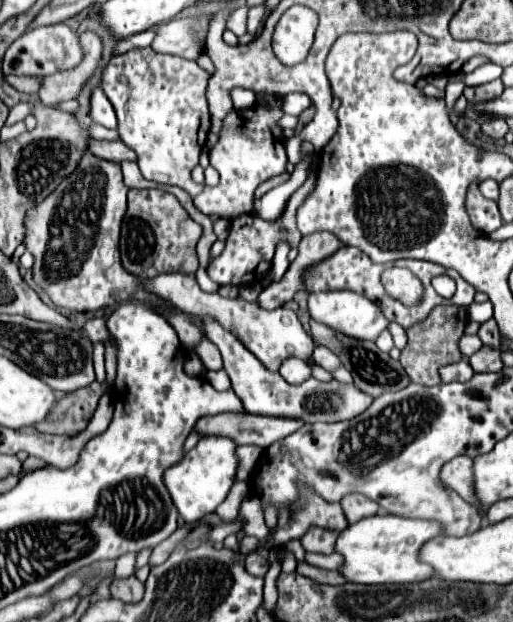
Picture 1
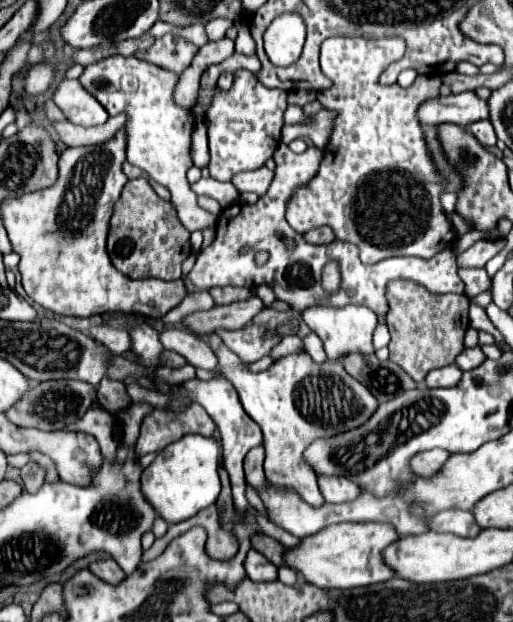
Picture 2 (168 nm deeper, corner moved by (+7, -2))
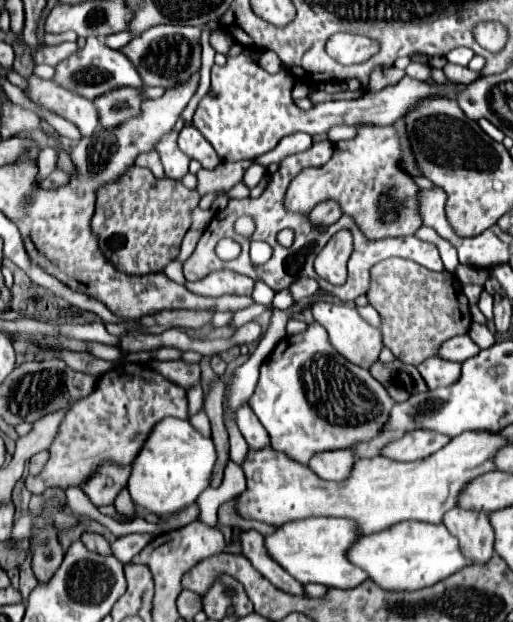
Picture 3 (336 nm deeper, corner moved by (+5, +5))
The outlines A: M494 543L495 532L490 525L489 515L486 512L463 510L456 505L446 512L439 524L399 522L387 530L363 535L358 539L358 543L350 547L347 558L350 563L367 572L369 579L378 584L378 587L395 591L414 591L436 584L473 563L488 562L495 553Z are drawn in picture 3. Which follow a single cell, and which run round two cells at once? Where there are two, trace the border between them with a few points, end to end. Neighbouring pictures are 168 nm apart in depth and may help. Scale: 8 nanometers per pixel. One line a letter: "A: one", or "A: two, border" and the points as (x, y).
A: two, border (443, 522), (443, 525), (456, 538), (459, 548), (473, 562)

